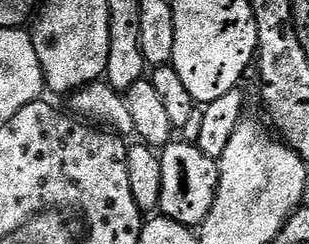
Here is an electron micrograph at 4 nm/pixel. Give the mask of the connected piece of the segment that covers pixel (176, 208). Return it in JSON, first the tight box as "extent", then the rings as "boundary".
{"extent":[161,143,219,227],"boundary":[[[171,143],[161,153],[162,216],[188,227],[202,226],[213,207],[215,192],[219,186],[219,167],[216,161],[201,155],[193,143]]]}

